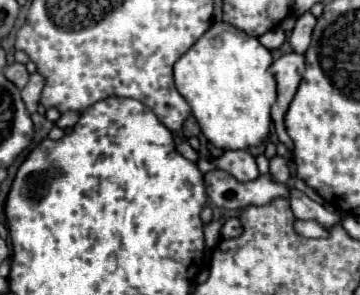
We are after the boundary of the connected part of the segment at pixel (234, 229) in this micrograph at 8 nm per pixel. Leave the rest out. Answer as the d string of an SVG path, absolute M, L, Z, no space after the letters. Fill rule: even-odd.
M227 218L227 222L221 228L221 236L223 238L235 238L235 236L241 236L241 234L243 234L243 228L239 224L239 218Z

